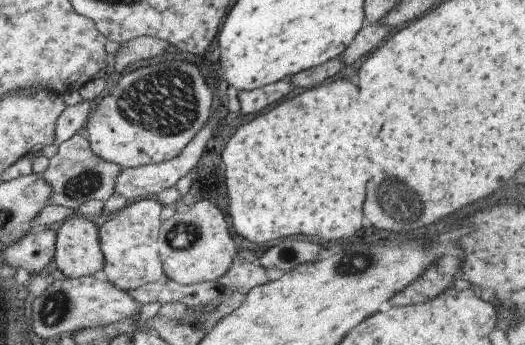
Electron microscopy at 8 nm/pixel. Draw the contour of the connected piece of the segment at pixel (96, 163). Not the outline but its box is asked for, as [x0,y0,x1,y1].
[36,133,120,209]

